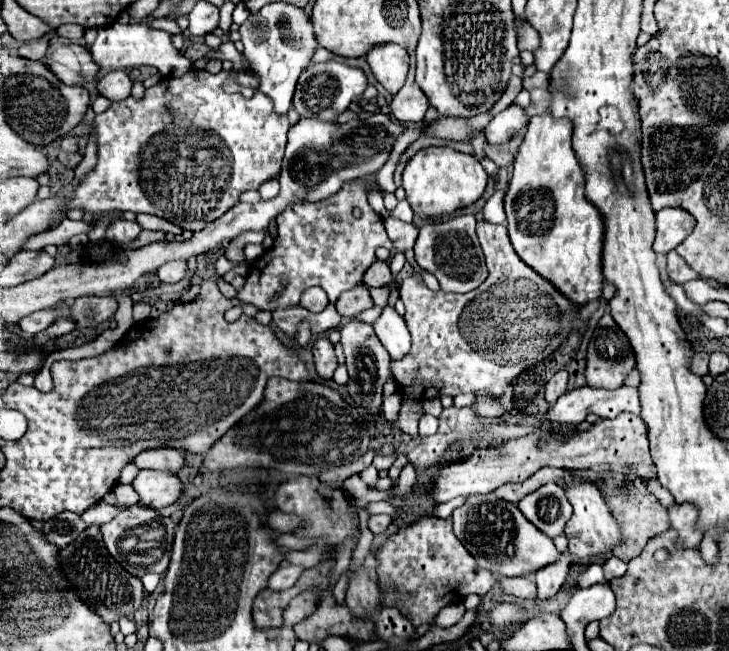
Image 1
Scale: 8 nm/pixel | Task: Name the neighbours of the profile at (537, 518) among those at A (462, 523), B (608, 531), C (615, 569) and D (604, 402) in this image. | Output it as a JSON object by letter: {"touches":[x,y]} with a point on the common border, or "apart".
{"A":{"touches":[532,523]},"B":{"touches":[570,504]},"C":"apart","D":"apart"}

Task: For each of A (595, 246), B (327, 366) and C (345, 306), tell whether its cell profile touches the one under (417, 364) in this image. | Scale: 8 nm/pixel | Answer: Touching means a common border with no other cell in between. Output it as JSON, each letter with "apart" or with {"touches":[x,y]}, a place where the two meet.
{"A":{"touches":[536,271]},"B":"apart","C":"apart"}

